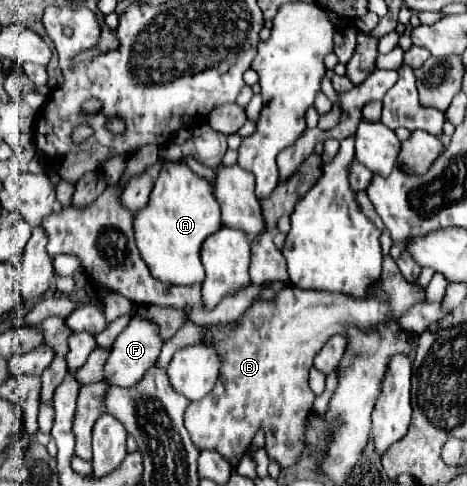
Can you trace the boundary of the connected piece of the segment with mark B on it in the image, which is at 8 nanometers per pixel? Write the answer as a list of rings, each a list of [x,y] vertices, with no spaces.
[[[391,257],[383,259],[383,273],[377,283],[371,285],[365,297],[351,297],[345,293],[329,293],[329,291],[305,291],[297,289],[293,285],[285,287],[277,293],[277,299],[273,303],[261,301],[259,297],[253,299],[251,307],[241,317],[239,325],[211,325],[207,341],[217,347],[217,351],[223,357],[223,367],[219,373],[219,379],[209,395],[205,395],[201,401],[191,403],[185,411],[185,427],[193,439],[193,443],[199,449],[209,449],[221,453],[231,465],[237,465],[239,459],[245,455],[251,439],[255,437],[257,429],[265,429],[265,451],[271,455],[281,467],[289,467],[297,461],[297,457],[303,453],[303,429],[305,419],[309,415],[309,409],[313,407],[315,393],[309,389],[307,375],[313,367],[313,357],[317,351],[325,345],[329,337],[335,333],[347,335],[347,325],[359,327],[361,331],[371,331],[381,323],[399,321],[403,313],[413,309],[419,303],[427,303],[425,287],[413,285],[403,279],[403,275],[397,269],[397,263]]]

